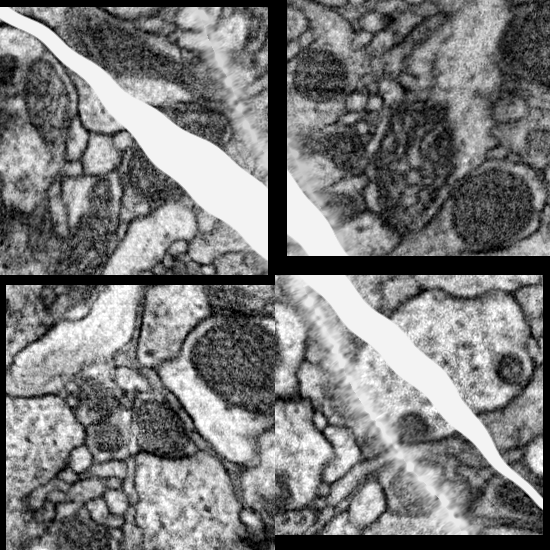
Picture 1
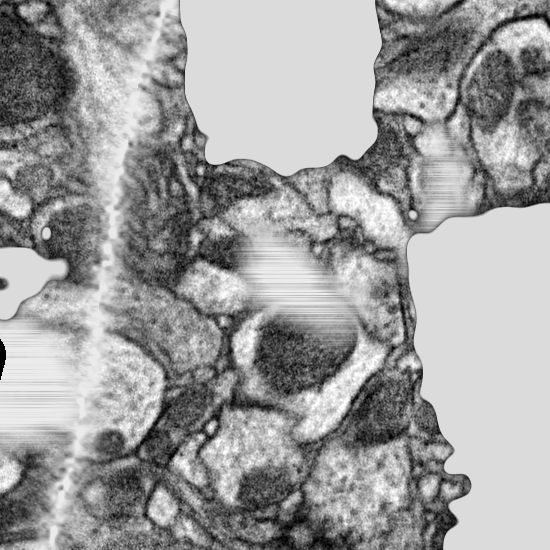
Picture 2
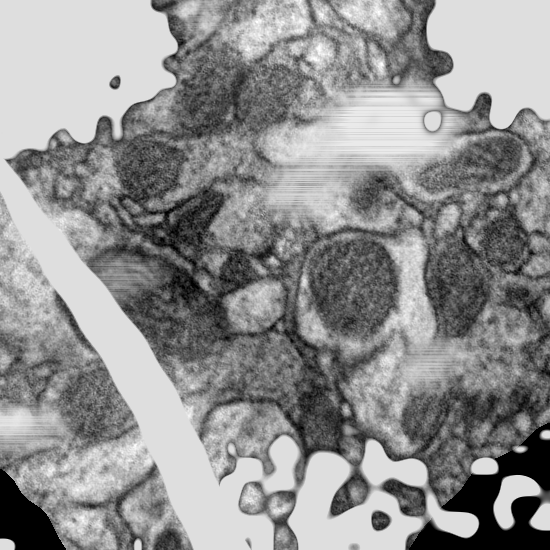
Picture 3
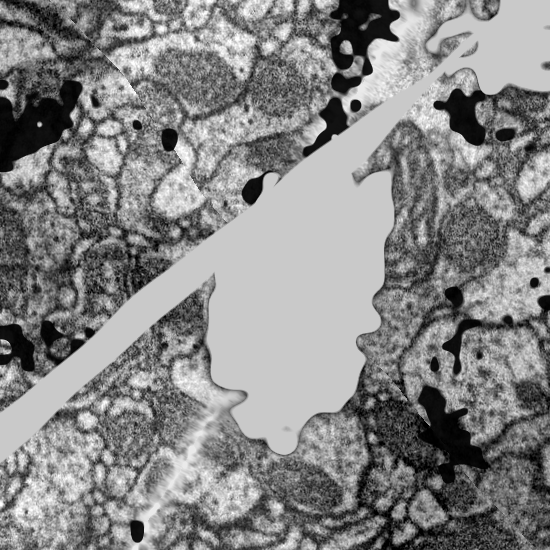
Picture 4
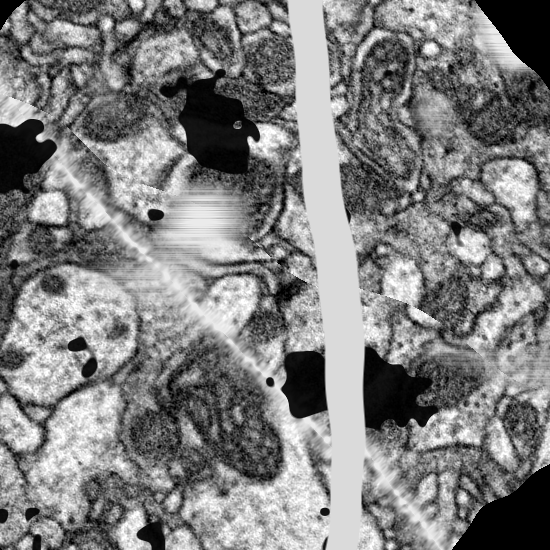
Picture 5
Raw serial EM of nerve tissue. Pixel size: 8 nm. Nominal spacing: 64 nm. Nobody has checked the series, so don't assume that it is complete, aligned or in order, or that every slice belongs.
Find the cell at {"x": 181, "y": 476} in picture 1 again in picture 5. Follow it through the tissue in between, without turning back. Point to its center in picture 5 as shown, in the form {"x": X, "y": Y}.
{"x": 163, "y": 53}

